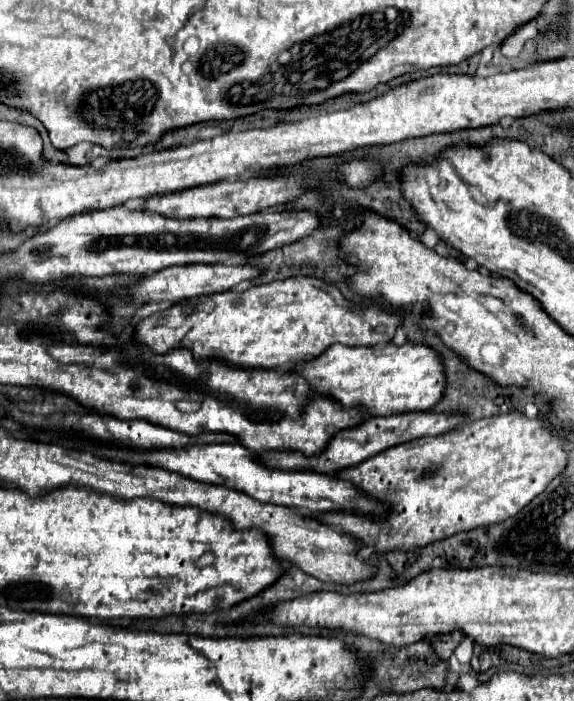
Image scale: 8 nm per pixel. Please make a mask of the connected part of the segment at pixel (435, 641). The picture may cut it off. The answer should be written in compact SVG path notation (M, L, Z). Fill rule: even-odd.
M452 631L452 633L442 633L442 635L434 635L430 639L432 649L436 651L436 655L440 655L440 659L450 659L450 655L454 653L454 649L462 643L466 635L462 631Z

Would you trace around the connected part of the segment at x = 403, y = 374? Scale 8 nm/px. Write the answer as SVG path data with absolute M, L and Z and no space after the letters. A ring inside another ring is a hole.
M388 343L384 347L344 347L332 345L324 355L312 359L312 363L302 363L294 369L296 373L304 375L316 393L324 393L334 397L346 407L366 407L370 415L392 415L392 413L406 413L406 411L426 411L434 407L442 395L446 385L446 373L440 355L428 347L426 343L406 343L402 347Z

